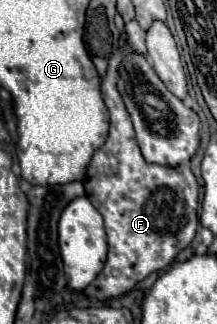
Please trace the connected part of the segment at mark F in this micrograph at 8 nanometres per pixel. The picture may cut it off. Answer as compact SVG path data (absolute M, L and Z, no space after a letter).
M136 21L126 23L124 33L126 39L120 39L116 53L110 59L108 73L102 81L102 97L110 111L110 133L106 143L94 153L84 179L86 195L104 217L108 235L106 265L92 285L86 287L86 295L96 299L124 295L152 271L166 269L174 257L190 245L198 225L198 183L190 171L190 163L182 163L176 169L150 165L144 161L134 139L132 121L124 109L116 81L120 77L120 63L124 55L136 51L146 55L146 45L144 31L140 25L136 25Z

